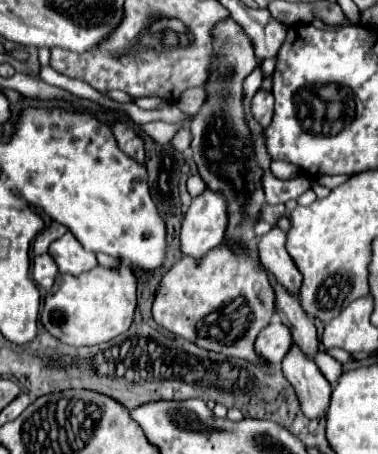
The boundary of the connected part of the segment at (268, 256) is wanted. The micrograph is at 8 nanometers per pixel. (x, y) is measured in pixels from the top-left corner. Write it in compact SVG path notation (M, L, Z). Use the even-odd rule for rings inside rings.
M272 227L268 233L260 237L258 251L260 251L260 261L264 269L268 269L278 283L282 283L292 295L298 295L300 289L300 271L292 263L292 257L288 255L286 247L286 233L280 227Z

